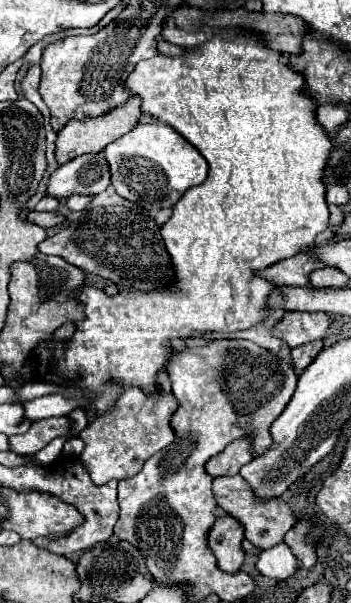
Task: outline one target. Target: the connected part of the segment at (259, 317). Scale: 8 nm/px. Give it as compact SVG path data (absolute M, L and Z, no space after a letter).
M241 30L215 32L209 42L189 48L183 56L171 58L157 54L153 60L141 60L135 66L125 82L129 94L141 96L143 112L173 126L203 154L209 164L209 176L203 184L189 188L181 196L173 206L171 218L161 226L161 236L171 256L171 286L149 294L127 290L107 296L103 290L83 284L75 290L75 298L85 304L85 320L75 322L75 334L69 340L49 336L33 350L31 358L37 362L37 368L45 368L45 362L49 362L67 386L91 390L97 396L93 400L81 396L67 398L63 394L33 398L23 402L27 420L37 422L49 416L69 416L75 408L103 416L129 386L139 386L147 394L159 390L157 374L165 370L171 360L171 340L187 340L195 334L209 332L247 330L269 316L267 300L277 286L259 278L257 272L313 246L317 234L329 228L329 210L321 176L333 144L317 124L317 104L305 96L303 86L303 76L287 66L287 54L283 64L283 52L269 50L265 38L261 42L261 38L253 38L253 34L243 34Z

